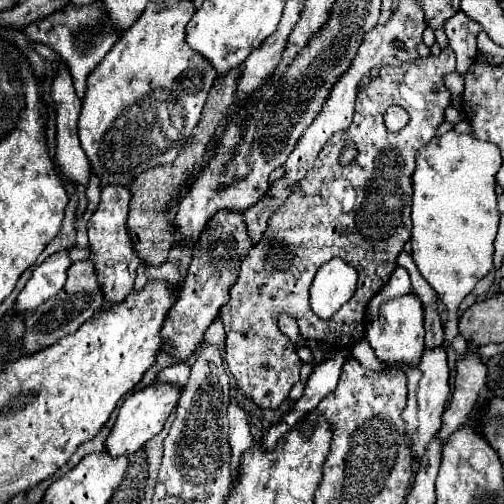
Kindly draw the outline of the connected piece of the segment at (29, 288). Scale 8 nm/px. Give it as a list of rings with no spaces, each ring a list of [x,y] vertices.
[[[58,251],[50,255],[44,263],[40,263],[34,271],[22,293],[16,301],[16,313],[34,311],[38,305],[46,301],[46,297],[56,295],[66,283],[66,271],[72,265],[68,259],[68,251]]]

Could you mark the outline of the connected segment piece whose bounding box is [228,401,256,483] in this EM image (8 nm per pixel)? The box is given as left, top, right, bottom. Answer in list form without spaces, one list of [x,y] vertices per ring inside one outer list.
[[[232,401],[228,405],[228,423],[230,423],[230,447],[232,447],[232,483],[236,483],[238,477],[238,463],[246,449],[254,447],[254,439],[248,429],[248,419],[244,409]]]

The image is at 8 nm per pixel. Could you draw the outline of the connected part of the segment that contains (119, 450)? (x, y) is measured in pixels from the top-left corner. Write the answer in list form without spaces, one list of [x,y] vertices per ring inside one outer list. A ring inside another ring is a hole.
[[[152,383],[144,389],[134,391],[120,407],[116,425],[112,427],[112,433],[106,439],[106,451],[114,457],[132,455],[132,453],[140,451],[148,439],[156,437],[162,431],[168,415],[172,413],[172,409],[176,407],[176,403],[180,399],[180,391],[182,391],[180,385],[174,385],[174,383]]]

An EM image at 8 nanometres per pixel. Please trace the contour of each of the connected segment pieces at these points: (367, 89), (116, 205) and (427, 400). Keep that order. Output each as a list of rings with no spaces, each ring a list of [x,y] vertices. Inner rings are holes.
[[[444,47],[440,55],[430,55],[426,59],[416,59],[414,63],[402,63],[398,67],[382,67],[376,77],[370,79],[368,85],[358,87],[356,95],[356,109],[354,121],[346,133],[336,133],[328,139],[324,149],[320,151],[310,175],[296,183],[292,195],[276,209],[276,213],[268,219],[268,229],[262,235],[262,241],[256,243],[246,259],[242,261],[238,281],[230,291],[230,301],[220,309],[220,317],[226,327],[226,363],[236,377],[242,393],[250,395],[254,403],[260,407],[278,409],[278,405],[288,397],[292,385],[300,379],[302,361],[296,355],[296,345],[280,333],[276,317],[278,313],[286,311],[292,313],[294,319],[320,319],[310,307],[310,283],[322,267],[322,263],[330,261],[332,257],[344,259],[352,265],[360,279],[356,293],[344,305],[348,311],[338,311],[330,319],[322,321],[306,321],[306,333],[312,333],[314,339],[330,339],[330,343],[340,343],[340,347],[350,347],[356,341],[364,339],[364,309],[366,303],[374,293],[378,293],[390,279],[392,271],[396,269],[396,257],[402,253],[406,241],[410,239],[410,207],[412,207],[412,173],[416,153],[436,135],[436,129],[444,123],[444,109],[450,105],[450,91],[444,85],[444,77],[456,69],[456,57],[450,47]],[[390,105],[400,105],[408,115],[410,121],[398,133],[390,133],[384,125],[384,113]],[[352,139],[358,145],[358,157],[352,165],[342,167],[338,163],[338,155],[342,151],[342,141]],[[384,199],[384,209],[376,205]]]
[[[106,185],[102,189],[98,209],[88,223],[88,237],[90,237],[90,249],[92,249],[90,259],[96,265],[98,281],[102,283],[106,305],[120,303],[128,293],[132,293],[134,279],[136,279],[136,267],[140,265],[140,257],[136,255],[132,239],[130,239],[128,229],[126,229],[130,197],[132,197],[130,193],[124,193],[124,187]]]
[[[442,345],[438,347],[426,347],[420,363],[414,367],[402,367],[406,377],[408,377],[408,401],[406,401],[406,409],[402,413],[404,421],[406,421],[406,433],[412,439],[412,451],[414,457],[420,459],[430,443],[430,439],[434,439],[434,435],[438,433],[440,425],[442,425],[442,413],[444,407],[448,403],[450,397],[450,369],[446,363],[446,349]]]

